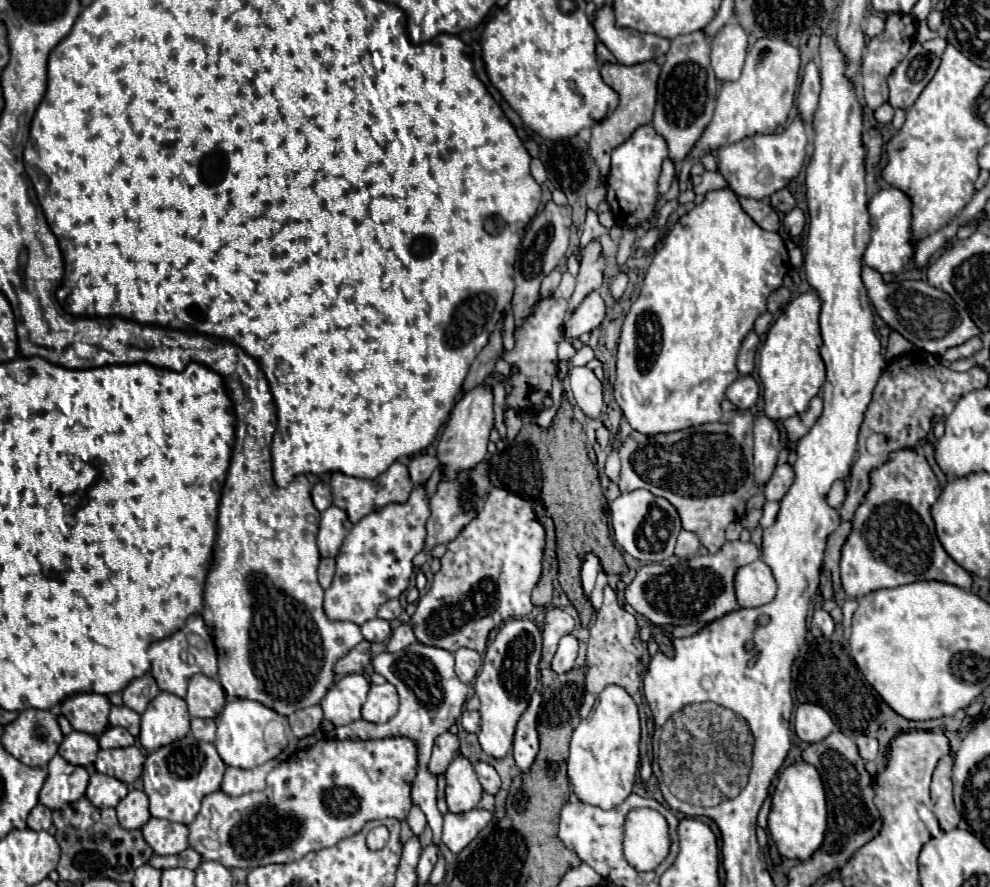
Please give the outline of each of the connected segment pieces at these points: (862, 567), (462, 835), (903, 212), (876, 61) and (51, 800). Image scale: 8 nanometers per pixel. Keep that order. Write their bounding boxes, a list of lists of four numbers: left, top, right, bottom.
[[840,449,972,597],[442,809,492,853],[864,187,914,273],[862,13,918,109],[40,755,88,809]]

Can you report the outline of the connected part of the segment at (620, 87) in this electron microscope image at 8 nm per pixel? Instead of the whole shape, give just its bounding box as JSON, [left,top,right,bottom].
[590,61,660,177]

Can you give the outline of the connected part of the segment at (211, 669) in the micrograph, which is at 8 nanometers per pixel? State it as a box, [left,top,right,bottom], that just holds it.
[148,615,218,697]

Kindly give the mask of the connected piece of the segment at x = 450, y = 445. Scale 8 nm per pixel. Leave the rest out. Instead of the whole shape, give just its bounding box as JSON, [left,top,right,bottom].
[436,385,494,479]

